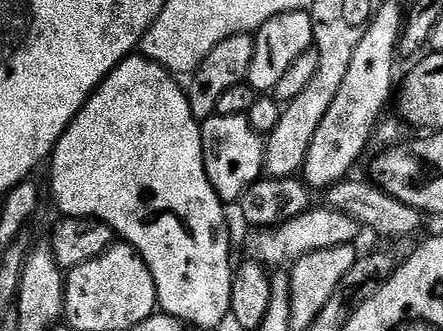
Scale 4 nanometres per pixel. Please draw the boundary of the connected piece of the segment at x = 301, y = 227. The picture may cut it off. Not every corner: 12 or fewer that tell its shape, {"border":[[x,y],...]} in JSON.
{"border":[[314,205],[259,230],[257,262],[278,269],[357,244],[348,213]]}

